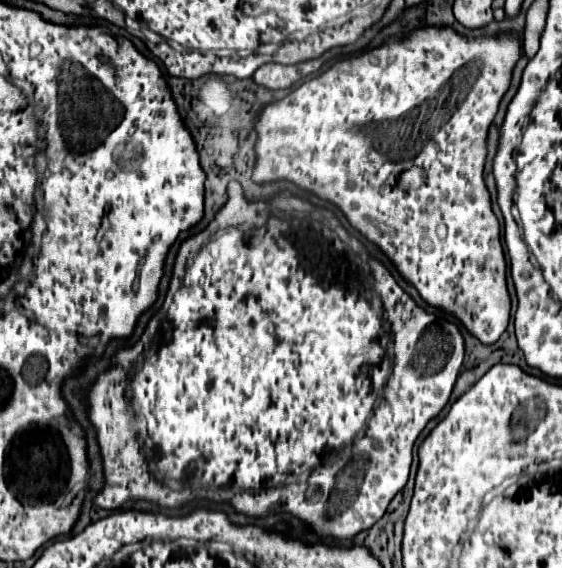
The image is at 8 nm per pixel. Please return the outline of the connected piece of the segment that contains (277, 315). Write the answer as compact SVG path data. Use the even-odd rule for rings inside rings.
M231 180L227 184L227 204L215 214L207 230L189 236L181 244L169 285L173 288L171 290L173 302L171 306L169 306L170 303L163 303L150 319L141 336L143 345L139 346L139 341L137 341L134 346L127 345L119 348L115 356L111 358L111 366L97 376L97 380L89 386L87 392L75 390L77 400L87 404L87 416L97 430L97 442L99 442L99 452L103 460L105 484L93 498L95 506L105 508L105 510L117 510L127 502L147 500L165 508L183 508L195 498L197 500L207 498L213 502L229 502L239 514L245 514L251 518L267 518L271 514L287 512L287 514L297 516L319 538L351 540L359 532L369 530L385 514L393 496L407 484L413 444L417 436L423 432L423 428L427 426L427 422L443 410L443 406L447 404L453 392L455 380L459 376L459 370L465 358L465 340L461 336L461 330L457 324L445 318L437 318L435 314L429 314L427 310L417 306L415 300L395 282L395 278L389 274L385 264L377 258L369 258L369 254L361 248L359 240L347 234L347 230L341 226L341 222L331 210L319 208L311 204L309 200L299 202L299 198L295 196L285 198L283 194L291 194L291 192L287 190L279 192L269 202L267 200L253 202L253 200L247 200L241 184L237 180ZM269 208L285 208L285 218L267 216L269 220L263 220L261 216L265 212L269 214ZM383 319L391 326L391 342L395 348L393 364L389 360L383 360L385 350L379 344L377 328Z

